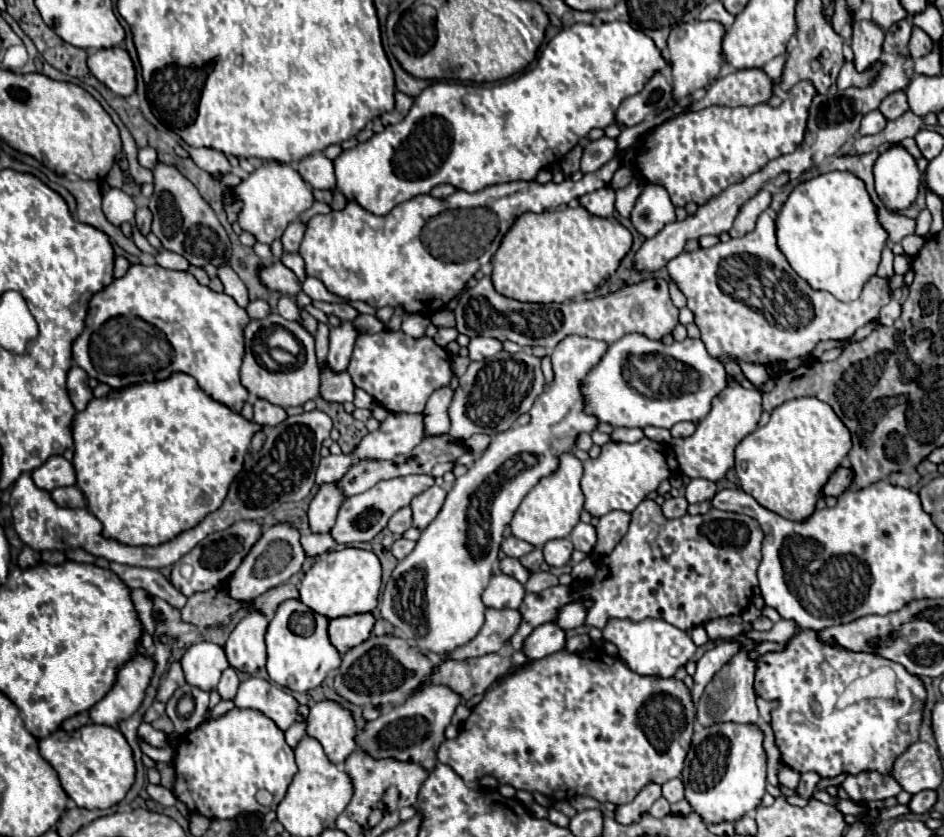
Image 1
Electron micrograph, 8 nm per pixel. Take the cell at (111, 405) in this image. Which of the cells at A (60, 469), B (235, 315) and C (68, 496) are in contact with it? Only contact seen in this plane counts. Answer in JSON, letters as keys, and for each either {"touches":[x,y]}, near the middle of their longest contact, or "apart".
{"A":{"touches":[75,473]},"B":{"touches":[194,379]},"C":{"touches":[83,494]}}

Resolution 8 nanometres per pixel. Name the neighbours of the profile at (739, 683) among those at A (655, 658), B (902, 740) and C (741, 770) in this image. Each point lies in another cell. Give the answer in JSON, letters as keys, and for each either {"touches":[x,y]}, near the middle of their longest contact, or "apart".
{"A":"apart","B":{"touches":[754,678]},"C":{"touches":[729,721]}}

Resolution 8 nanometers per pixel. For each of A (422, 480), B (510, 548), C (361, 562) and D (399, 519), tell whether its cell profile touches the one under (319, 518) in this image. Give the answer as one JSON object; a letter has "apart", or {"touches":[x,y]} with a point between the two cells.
{"A":{"touches":[336,515]},"B":"apart","C":"apart","D":"apart"}

